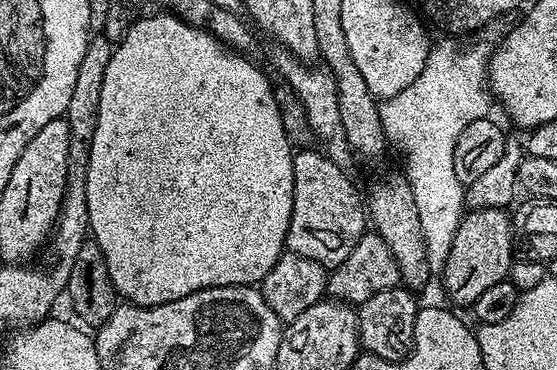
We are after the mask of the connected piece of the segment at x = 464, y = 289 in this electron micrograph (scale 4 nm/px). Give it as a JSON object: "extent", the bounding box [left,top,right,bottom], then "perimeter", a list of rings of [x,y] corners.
{"extent":[442,208,514,306],"perimeter":[[[475,208],[465,211],[454,234],[454,246],[442,273],[444,292],[456,304],[475,306],[480,295],[497,282],[509,279],[514,256],[512,216],[503,208]]]}

